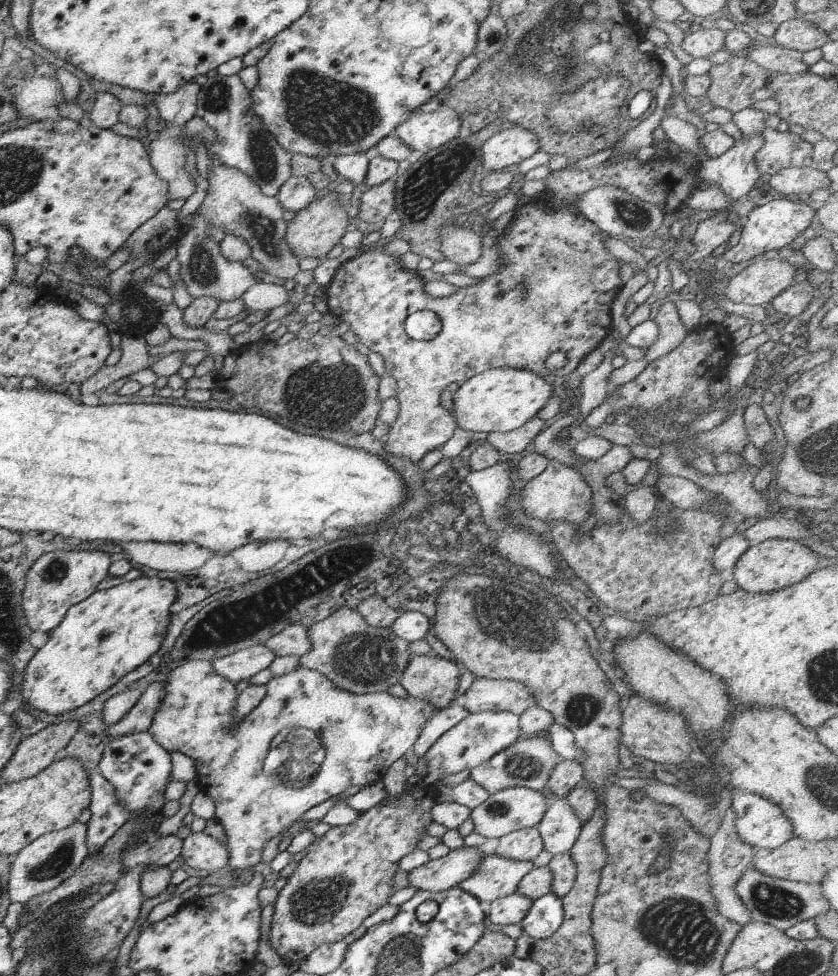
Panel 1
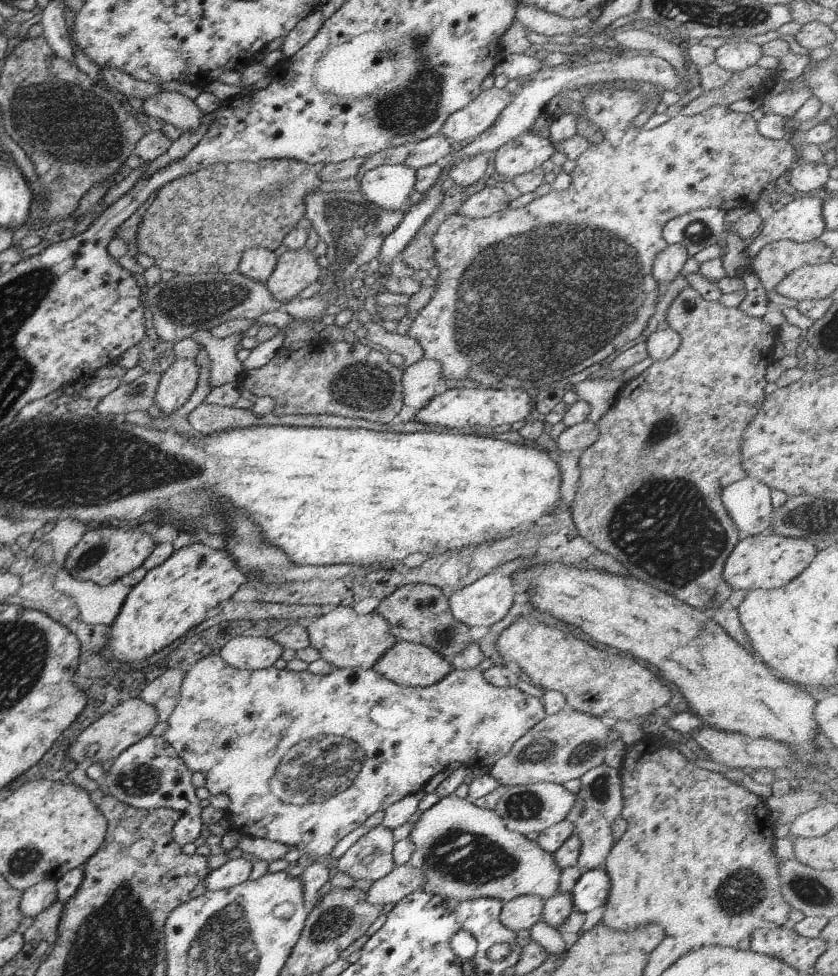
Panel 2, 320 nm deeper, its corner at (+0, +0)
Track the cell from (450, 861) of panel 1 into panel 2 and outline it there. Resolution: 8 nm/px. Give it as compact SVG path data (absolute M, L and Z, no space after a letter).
M408 864L394 867L383 878L373 881L366 891L366 901L372 905L395 904L424 885L422 871Z

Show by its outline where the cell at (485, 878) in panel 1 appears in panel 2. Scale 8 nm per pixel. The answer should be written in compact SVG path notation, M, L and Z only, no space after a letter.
M447 795L430 808L421 811L419 818L411 826L408 841L413 850L407 864L422 871L422 889L426 893L439 895L443 903L448 902L451 906L466 899L481 897L505 902L521 895L538 896L545 902L545 899L552 897L558 890L560 870L552 854L541 850L536 842L522 834L507 830L503 819L494 809L475 806L468 798Z

